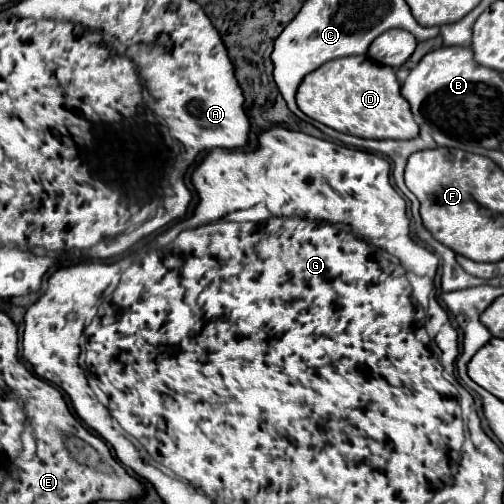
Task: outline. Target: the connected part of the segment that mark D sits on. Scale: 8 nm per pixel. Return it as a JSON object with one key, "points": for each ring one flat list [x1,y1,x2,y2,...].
{"points":[[366,55,332,59,330,63,324,63,316,71,308,73,302,79,302,85,298,87,296,103,308,117,312,117,336,131,350,133,356,137,364,137,364,139,414,139,414,137,418,137,418,125,412,119,408,101,400,95,400,83,394,75,394,69,376,63]]}

